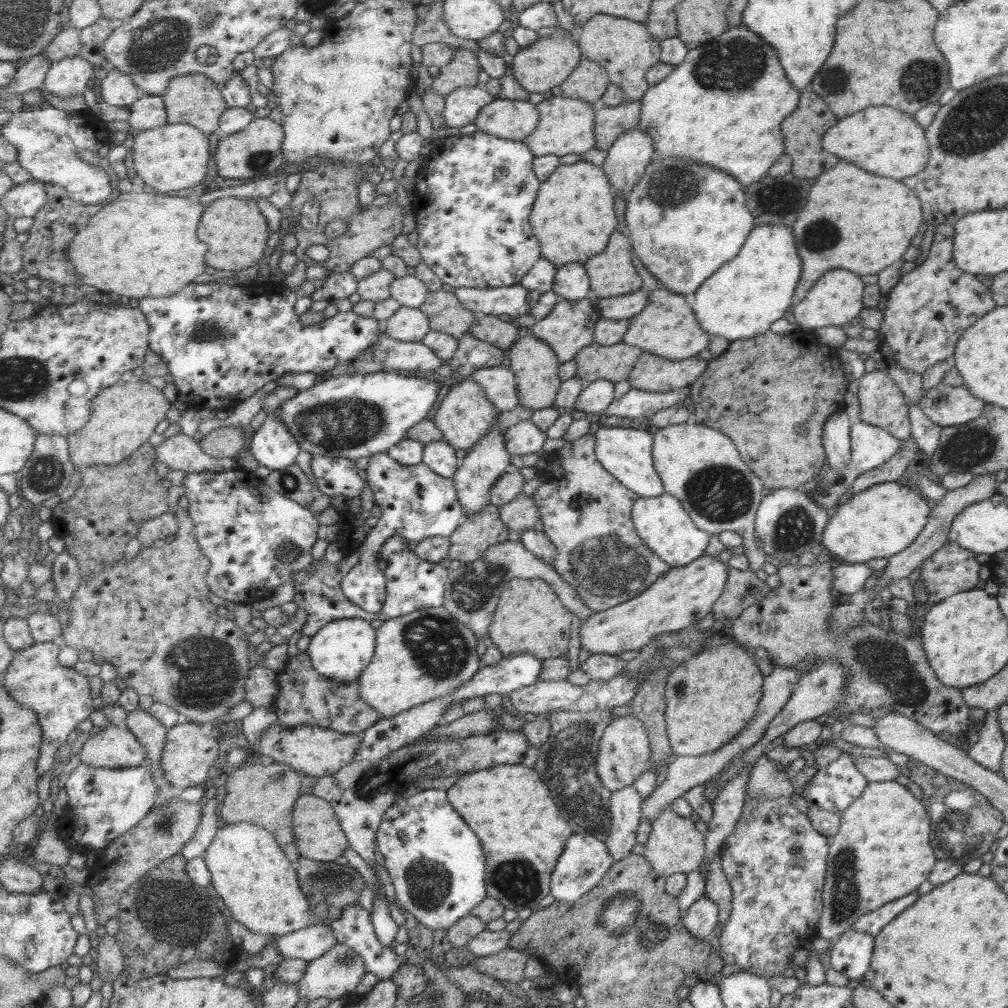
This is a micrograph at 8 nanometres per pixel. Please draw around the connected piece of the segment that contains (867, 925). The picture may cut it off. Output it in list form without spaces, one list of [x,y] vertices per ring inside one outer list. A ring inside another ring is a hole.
[[[915,891],[892,902],[883,904],[880,908],[860,916],[851,928],[861,930],[875,937],[886,924],[892,922],[901,912],[904,912],[906,908],[916,902],[918,894]]]

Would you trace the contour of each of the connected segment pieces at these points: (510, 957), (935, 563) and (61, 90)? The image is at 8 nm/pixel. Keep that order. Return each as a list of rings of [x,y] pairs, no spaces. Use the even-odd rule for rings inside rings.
[[[508,947],[500,954],[476,956],[475,968],[500,980],[522,983],[526,978],[526,964],[532,954],[525,950]]]
[[[946,541],[934,554],[921,564],[920,580],[929,594],[929,603],[937,603],[957,592],[974,589],[982,564],[976,560],[976,553]]]
[[[80,56],[57,61],[45,82],[51,93],[64,98],[86,94],[96,76],[95,65]]]

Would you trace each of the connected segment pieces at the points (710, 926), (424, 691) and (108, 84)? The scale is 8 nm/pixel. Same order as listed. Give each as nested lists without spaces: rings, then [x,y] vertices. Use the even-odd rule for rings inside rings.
[[[700,897],[685,915],[685,925],[699,938],[709,938],[719,923],[719,907],[712,899]]]
[[[445,606],[420,610],[402,618],[384,621],[379,628],[376,657],[359,680],[363,697],[381,712],[383,719],[389,719],[417,706],[426,705],[427,702],[437,698],[446,697],[447,694],[455,693],[472,681],[472,678],[476,678],[476,674],[484,668],[478,654],[478,640],[475,630],[460,622]]]
[[[114,69],[102,80],[101,94],[110,105],[131,107],[146,92],[136,84],[135,78]]]

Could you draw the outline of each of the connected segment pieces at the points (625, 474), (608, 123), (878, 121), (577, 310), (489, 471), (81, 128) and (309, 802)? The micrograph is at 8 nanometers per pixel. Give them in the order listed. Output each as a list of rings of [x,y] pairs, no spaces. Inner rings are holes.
[[[601,425],[597,432],[600,462],[603,462],[612,474],[616,475],[628,488],[635,490],[641,497],[654,498],[667,493],[667,487],[655,465],[654,431],[652,429]]]
[[[626,98],[620,106],[604,107],[596,111],[598,149],[610,151],[626,132],[639,128],[643,115],[643,101]]]
[[[872,106],[838,120],[836,126],[832,126],[824,134],[822,147],[828,153],[860,166],[862,170],[884,174],[896,180],[914,176],[916,172],[924,170],[930,160],[924,130],[914,122],[910,114],[904,114],[890,106]]]
[[[592,294],[582,300],[562,298],[550,316],[538,320],[532,327],[532,333],[543,338],[559,355],[560,362],[570,362],[577,358],[578,353],[596,342],[596,327],[605,318],[599,310],[602,297]]]
[[[494,425],[491,433],[488,433],[482,441],[478,441],[467,454],[460,465],[459,472],[454,476],[459,487],[460,500],[466,507],[468,516],[482,514],[484,509],[492,506],[491,490],[498,485],[500,477],[512,471],[514,468],[513,454],[508,450],[502,428]]]
[[[44,104],[35,109],[24,107],[21,111],[16,111],[8,123],[3,127],[3,136],[20,152],[19,162],[28,169],[36,180],[40,180],[49,185],[60,185],[76,198],[77,202],[84,202],[84,205],[107,204],[115,194],[115,186],[112,183],[112,176],[100,165],[85,162],[78,153],[88,150],[99,151],[103,146],[108,145],[114,136],[113,127],[100,118],[90,120],[84,114],[72,114],[71,111],[60,110],[54,106]]]
[[[314,793],[304,794],[298,800],[298,806],[294,809],[294,824],[299,849],[304,857],[322,862],[334,862],[340,856],[345,856],[348,847],[352,847],[335,807],[328,799]]]

